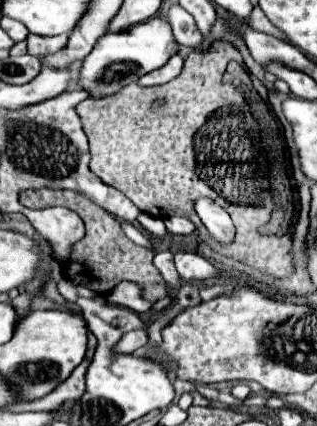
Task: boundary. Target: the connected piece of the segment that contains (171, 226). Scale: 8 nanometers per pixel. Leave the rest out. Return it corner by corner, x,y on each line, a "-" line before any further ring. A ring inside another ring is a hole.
171,217
171,219
165,219
165,226
169,233
173,235
189,235
193,233
193,223
185,217

